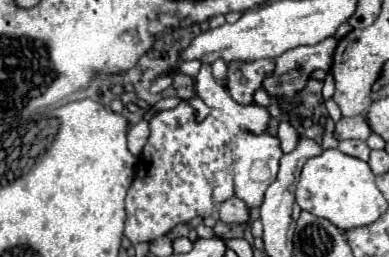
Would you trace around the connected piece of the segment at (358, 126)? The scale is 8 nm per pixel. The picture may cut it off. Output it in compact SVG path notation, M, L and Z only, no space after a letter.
M352 116L352 118L340 118L334 128L334 136L338 140L348 140L348 138L358 138L366 140L372 134L368 122L362 116Z

